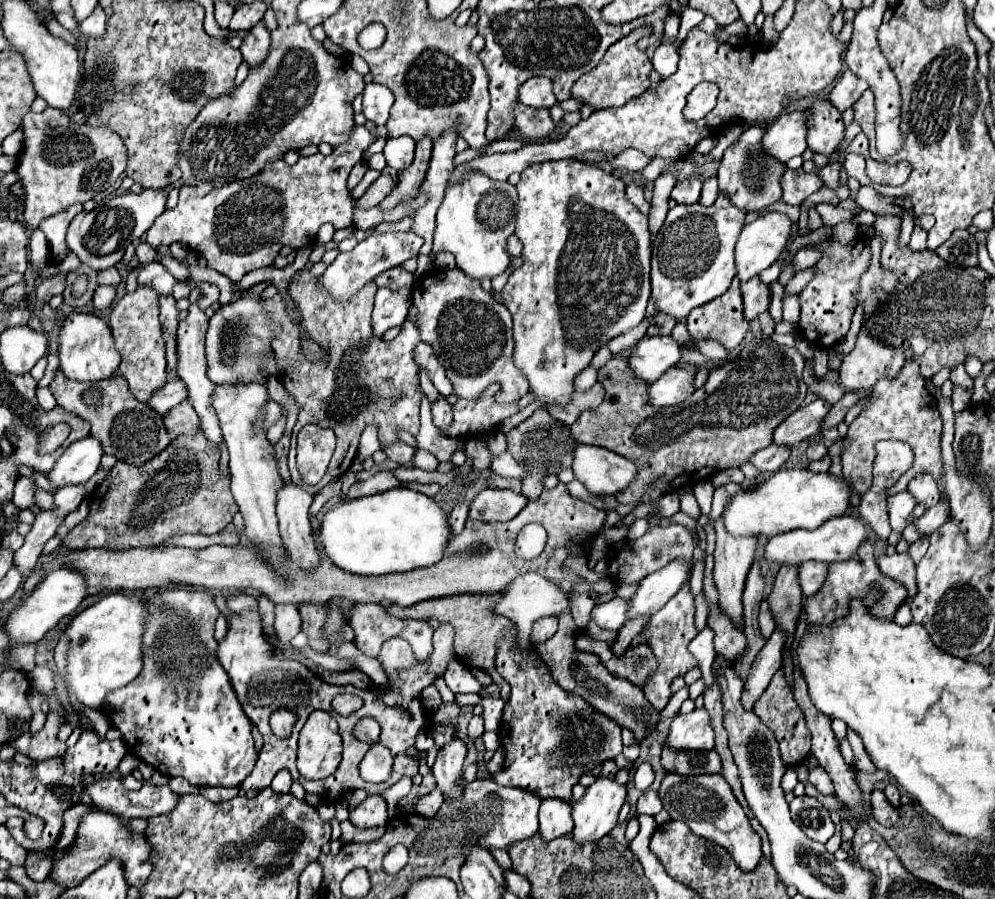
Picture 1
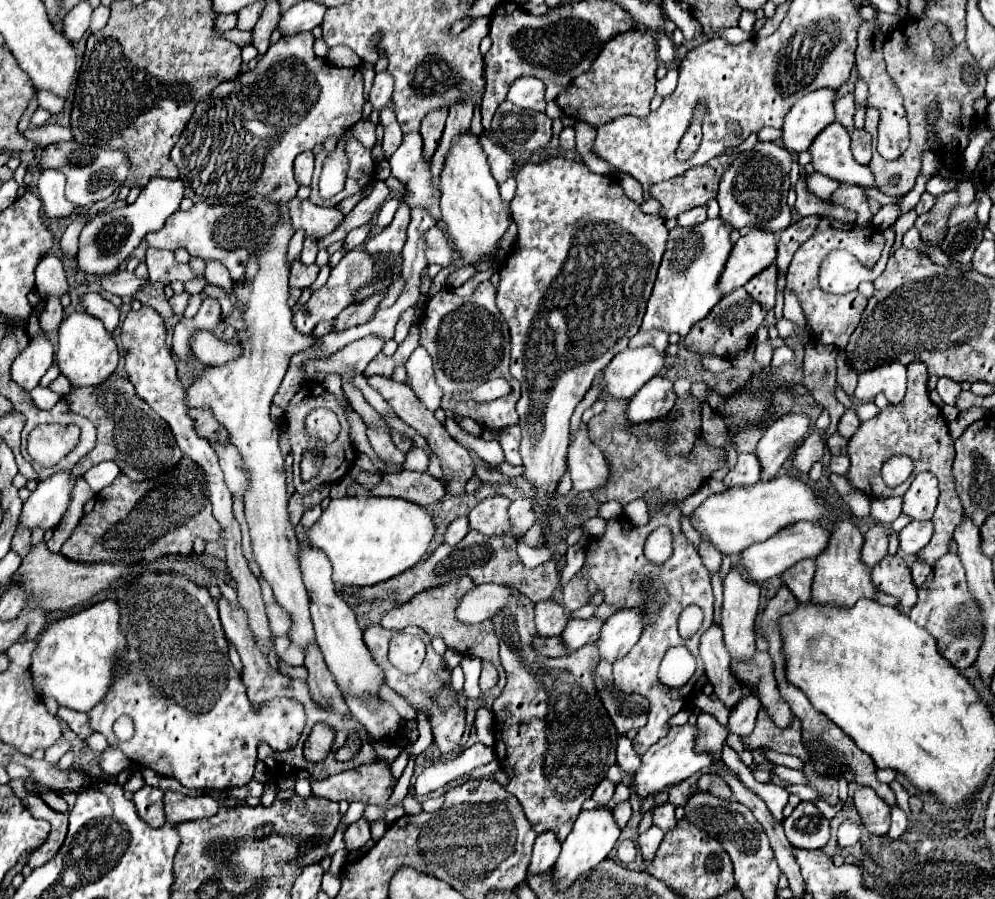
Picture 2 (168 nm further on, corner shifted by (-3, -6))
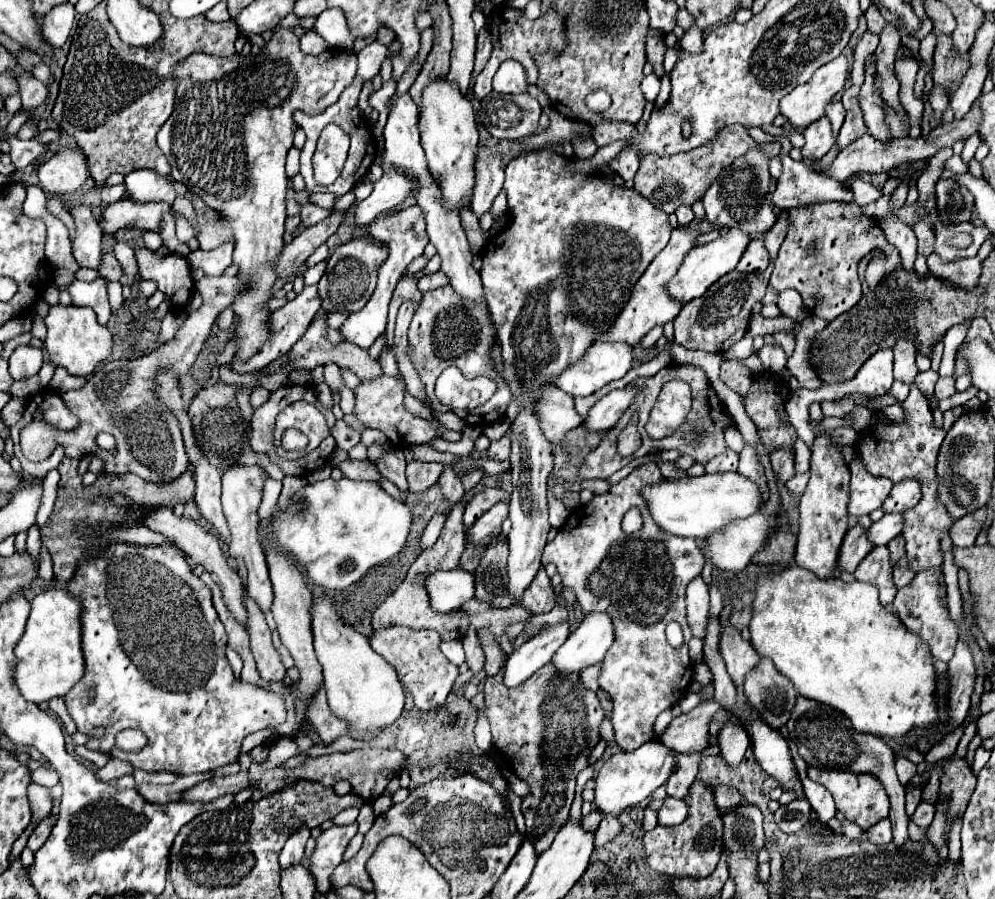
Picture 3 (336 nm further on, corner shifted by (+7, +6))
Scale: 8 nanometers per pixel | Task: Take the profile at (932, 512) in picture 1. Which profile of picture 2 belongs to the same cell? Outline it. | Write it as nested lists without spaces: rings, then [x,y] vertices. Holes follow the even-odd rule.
[[[914,520],[900,534],[900,550],[906,554],[918,554],[932,538],[934,524],[932,520]]]

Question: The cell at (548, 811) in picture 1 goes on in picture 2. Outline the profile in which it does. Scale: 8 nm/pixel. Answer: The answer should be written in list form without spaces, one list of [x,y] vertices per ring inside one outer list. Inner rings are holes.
[[[552,830],[538,834],[538,838],[536,838],[536,842],[534,842],[532,862],[530,862],[528,870],[530,870],[532,874],[546,872],[548,868],[552,868],[552,866],[556,864],[560,850],[562,850],[562,842],[560,842],[560,838],[558,838]]]

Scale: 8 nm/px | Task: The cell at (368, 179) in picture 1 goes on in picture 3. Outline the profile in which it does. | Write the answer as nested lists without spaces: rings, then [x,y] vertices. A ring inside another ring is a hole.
[[[310,194],[308,200],[320,208],[328,208],[328,210],[332,210],[332,206],[334,206],[334,196],[330,196],[330,194]]]

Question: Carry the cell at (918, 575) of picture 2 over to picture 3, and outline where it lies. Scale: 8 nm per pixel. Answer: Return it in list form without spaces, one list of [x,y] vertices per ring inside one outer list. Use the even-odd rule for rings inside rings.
[[[894,566],[894,586],[896,588],[904,588],[912,582],[914,578],[914,570],[910,568],[902,568],[902,566]]]

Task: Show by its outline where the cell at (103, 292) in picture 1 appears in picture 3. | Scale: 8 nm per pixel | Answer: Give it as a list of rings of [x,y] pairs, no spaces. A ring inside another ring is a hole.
[[[96,278],[94,282],[80,282],[74,280],[68,284],[68,292],[72,296],[72,304],[74,306],[88,306],[96,312],[98,316],[98,324],[106,326],[106,322],[110,320],[110,304],[108,304],[108,292],[106,292],[108,282],[104,278]],[[104,306],[108,306],[104,310]]]

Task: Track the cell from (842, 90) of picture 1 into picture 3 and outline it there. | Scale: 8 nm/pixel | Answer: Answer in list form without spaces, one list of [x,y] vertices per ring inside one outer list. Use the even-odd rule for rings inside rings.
[[[834,98],[828,106],[826,106],[826,118],[830,120],[832,124],[832,132],[834,136],[838,136],[840,128],[842,128],[842,122],[844,122],[844,116],[846,116],[846,110],[842,106],[842,102],[838,98]]]

